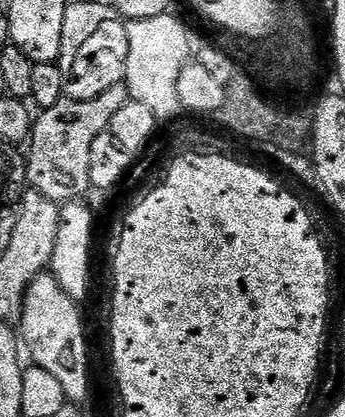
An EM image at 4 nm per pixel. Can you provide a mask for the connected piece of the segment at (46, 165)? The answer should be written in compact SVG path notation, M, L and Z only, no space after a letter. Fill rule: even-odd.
M125 83L110 86L106 94L98 94L98 98L89 100L69 100L67 98L58 101L54 106L43 109L35 117L32 126L32 135L26 144L26 167L28 169L27 183L31 191L46 194L46 198L57 202L76 202L87 192L90 192L90 146L98 134L109 131L112 127L114 114L126 106L129 99L128 86Z

